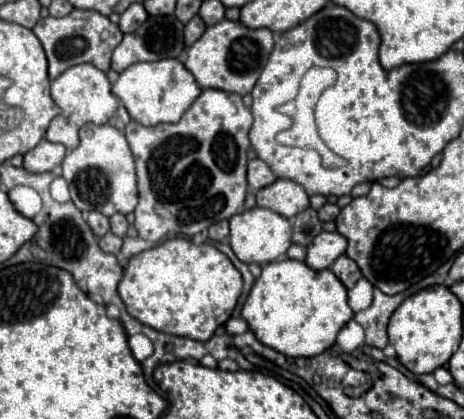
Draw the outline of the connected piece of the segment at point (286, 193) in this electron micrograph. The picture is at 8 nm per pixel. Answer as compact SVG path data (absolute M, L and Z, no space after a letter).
M277 179L273 185L257 191L257 205L273 209L275 213L289 219L309 207L309 197L299 183Z

